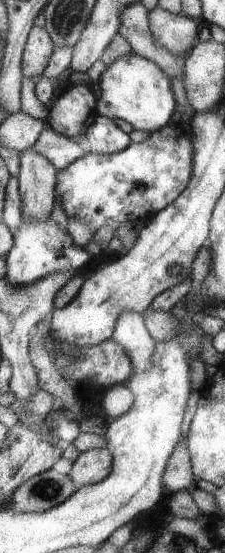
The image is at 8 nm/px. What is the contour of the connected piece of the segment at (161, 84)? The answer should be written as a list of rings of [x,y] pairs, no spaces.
[[[133,52],[122,56],[105,68],[98,80],[101,99],[96,106],[96,114],[119,118],[130,122],[135,130],[151,133],[171,124],[178,105],[173,79],[150,58]]]

